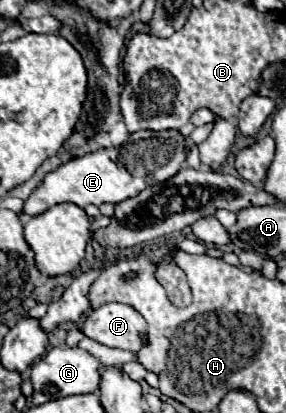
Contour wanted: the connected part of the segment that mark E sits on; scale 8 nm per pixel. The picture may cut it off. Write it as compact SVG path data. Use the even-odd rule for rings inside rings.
M137 131L131 133L129 139L131 141L123 143L121 147L93 151L89 155L71 159L55 171L47 173L43 183L25 201L23 213L31 217L41 215L41 211L47 211L57 203L75 203L79 207L89 203L97 207L101 203L115 205L135 197L145 187L167 181L181 169L181 163L185 161L185 137L179 131Z

